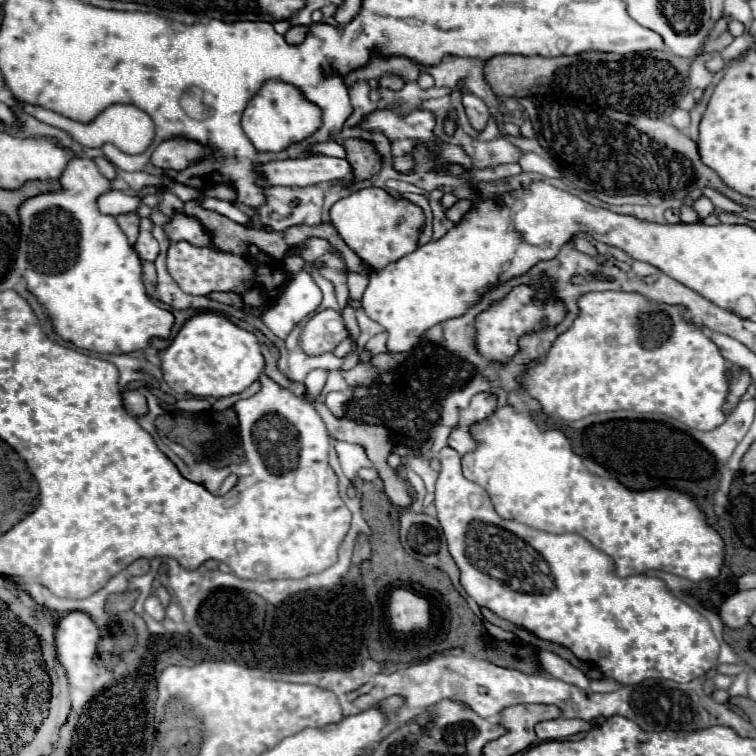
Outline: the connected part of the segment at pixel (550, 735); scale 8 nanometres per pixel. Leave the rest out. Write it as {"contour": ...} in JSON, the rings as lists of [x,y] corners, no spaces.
{"contour":[[[551,719],[541,721],[535,725],[535,735],[539,741],[555,741],[555,739],[567,739],[569,735],[575,735],[579,731],[589,731],[591,725],[581,719]]]}

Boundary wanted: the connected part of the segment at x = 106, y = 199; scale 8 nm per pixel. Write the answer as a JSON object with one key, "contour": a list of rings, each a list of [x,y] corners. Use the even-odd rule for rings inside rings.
{"contour":[[[109,189],[107,193],[103,193],[99,199],[97,199],[97,205],[99,205],[99,211],[105,213],[105,215],[123,215],[123,213],[133,213],[141,201],[137,197],[131,197],[123,191],[117,191],[117,189]]]}

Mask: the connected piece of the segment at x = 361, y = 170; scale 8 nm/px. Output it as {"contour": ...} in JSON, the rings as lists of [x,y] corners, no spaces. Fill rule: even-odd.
{"contour":[[[345,139],[341,145],[345,147],[345,151],[347,151],[345,159],[349,161],[349,165],[353,169],[353,177],[351,177],[351,181],[347,181],[347,187],[351,187],[357,181],[371,179],[373,175],[379,173],[381,159],[369,143],[359,141],[359,139]]]}

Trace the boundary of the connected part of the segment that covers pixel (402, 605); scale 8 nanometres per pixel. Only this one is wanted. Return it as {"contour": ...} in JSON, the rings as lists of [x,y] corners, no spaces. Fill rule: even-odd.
{"contour":[[[395,589],[387,601],[391,627],[401,633],[425,631],[431,625],[429,601],[409,589]]]}

